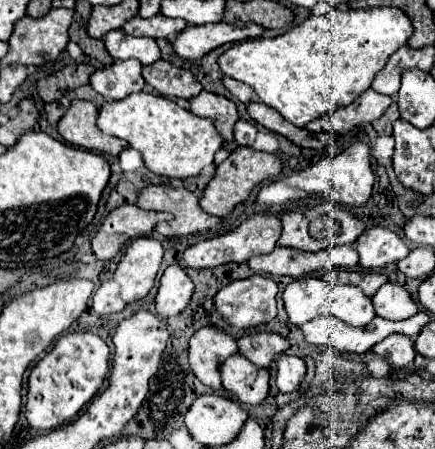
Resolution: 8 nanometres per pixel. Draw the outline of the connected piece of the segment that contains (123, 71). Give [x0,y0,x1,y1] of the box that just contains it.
[90,59,146,101]

